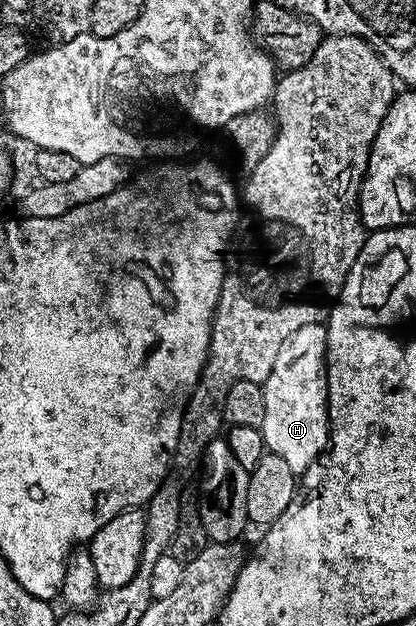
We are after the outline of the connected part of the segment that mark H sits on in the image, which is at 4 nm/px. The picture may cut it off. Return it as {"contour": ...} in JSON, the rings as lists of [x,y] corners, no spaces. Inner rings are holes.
{"contour":[[[314,323],[297,329],[285,341],[281,353],[277,353],[273,373],[261,386],[265,393],[265,421],[261,430],[268,452],[284,458],[295,476],[306,476],[329,447],[326,326]]]}

